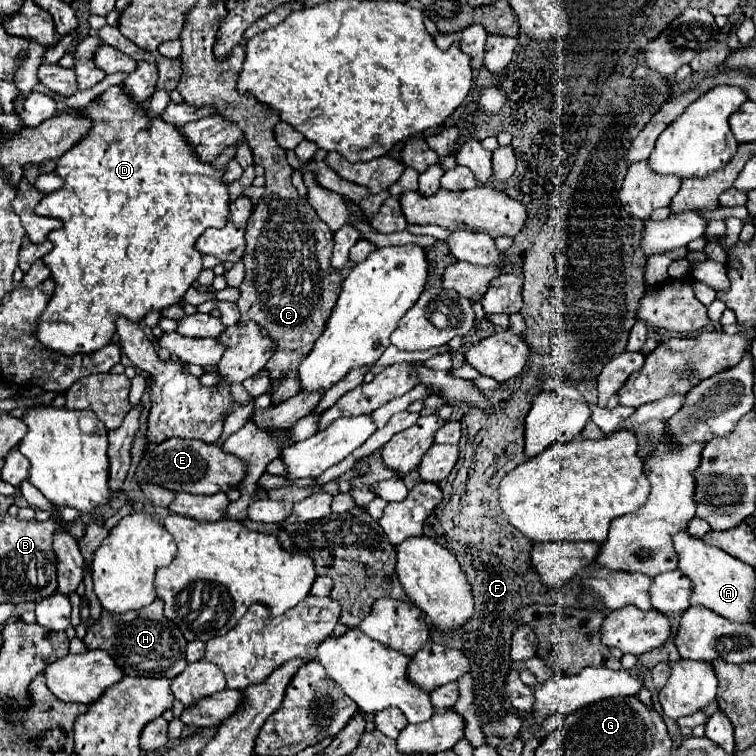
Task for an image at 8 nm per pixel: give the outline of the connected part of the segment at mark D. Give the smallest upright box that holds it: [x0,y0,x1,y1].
[35,86,231,356]

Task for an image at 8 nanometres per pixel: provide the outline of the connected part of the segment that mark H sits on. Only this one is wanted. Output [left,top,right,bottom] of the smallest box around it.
[85,598,187,678]

